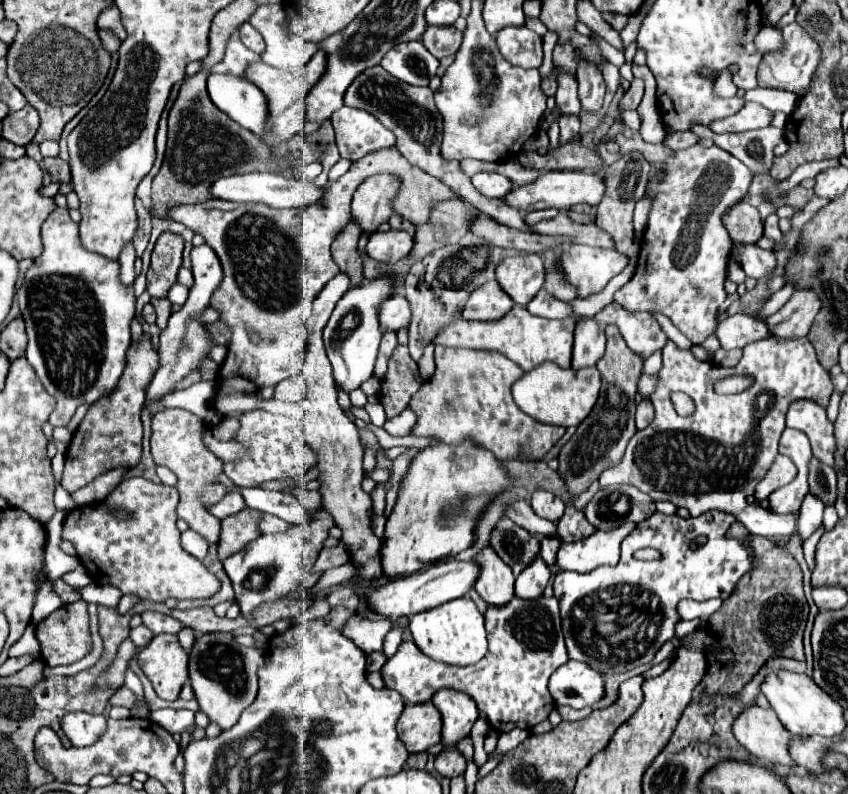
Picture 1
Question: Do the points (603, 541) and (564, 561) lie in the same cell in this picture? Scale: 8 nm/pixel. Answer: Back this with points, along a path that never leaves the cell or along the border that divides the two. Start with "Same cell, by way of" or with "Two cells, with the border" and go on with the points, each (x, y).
Same cell, by way of (587, 560)

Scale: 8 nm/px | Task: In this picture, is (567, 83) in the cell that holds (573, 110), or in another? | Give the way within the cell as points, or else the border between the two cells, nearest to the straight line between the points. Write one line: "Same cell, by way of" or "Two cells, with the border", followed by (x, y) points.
Same cell, by way of (571, 95)

